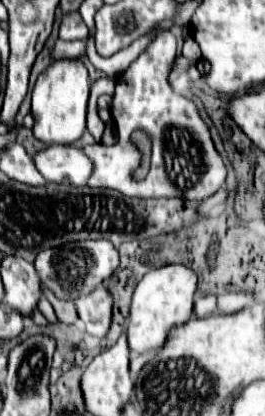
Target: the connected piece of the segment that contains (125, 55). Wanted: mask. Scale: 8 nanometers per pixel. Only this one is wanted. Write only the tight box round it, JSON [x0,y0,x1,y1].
[86,30,161,78]

